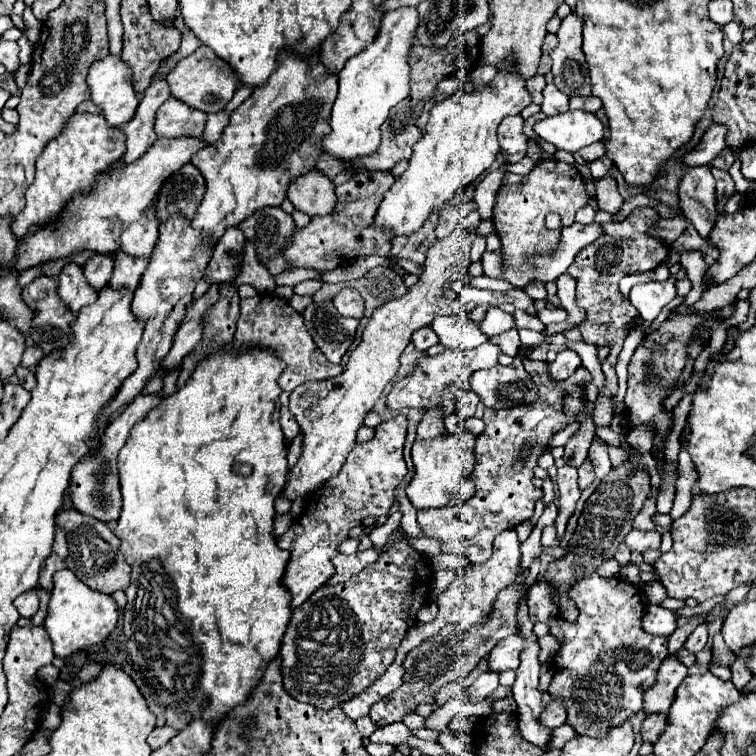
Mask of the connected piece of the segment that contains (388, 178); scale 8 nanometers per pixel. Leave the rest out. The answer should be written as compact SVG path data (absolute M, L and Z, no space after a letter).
M368 171L360 175L352 175L350 181L336 187L336 207L332 213L324 217L312 217L306 227L296 227L286 247L278 257L264 261L262 265L276 279L280 273L288 269L316 269L316 271L334 271L338 265L370 255L388 257L392 247L394 233L384 227L372 227L374 215L382 201L382 195L392 187L394 175L390 171Z

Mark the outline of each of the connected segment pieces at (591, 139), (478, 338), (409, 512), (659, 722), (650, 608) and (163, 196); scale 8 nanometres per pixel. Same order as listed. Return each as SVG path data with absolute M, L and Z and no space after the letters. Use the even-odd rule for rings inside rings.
M568 111L554 117L546 117L534 125L536 135L564 151L580 151L604 137L604 125L592 113L584 111Z
M464 315L436 317L432 329L440 337L440 343L446 349L474 349L488 341L488 337L478 329L474 321L468 321Z
M400 497L398 503L400 503L400 513L402 513L402 521L400 521L402 529L408 531L412 537L420 537L420 529L416 523L416 509L412 507L412 503L406 497Z
M648 715L648 719L642 723L640 729L644 743L654 743L656 737L660 737L660 733L664 731L664 717L666 715Z
M646 605L644 617L642 617L642 629L650 635L668 637L676 629L676 617L672 611L662 609L660 605Z
M192 163L184 165L160 189L160 195L156 201L158 221L166 221L174 213L184 213L186 219L192 221L204 197L204 189L206 189L206 183L202 173Z

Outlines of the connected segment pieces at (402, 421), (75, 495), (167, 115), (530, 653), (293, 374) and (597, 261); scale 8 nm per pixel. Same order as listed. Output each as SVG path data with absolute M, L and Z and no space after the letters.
M396 415L388 423L380 423L376 427L374 439L368 443L356 443L346 459L346 473L338 473L320 491L312 493L304 515L278 539L278 547L290 551L290 561L286 565L282 585L292 595L292 609L300 607L318 587L328 581L328 577L332 577L334 567L330 557L338 555L338 545L348 539L348 531L352 527L360 525L360 521L368 515L374 518L388 515L388 509L396 499L394 489L406 475L406 463L402 459L406 425L406 417Z
M140 395L136 397L126 411L114 419L106 429L104 435L100 437L98 449L92 455L86 455L72 471L72 487L70 487L70 499L76 511L80 511L82 515L90 515L96 517L102 523L108 521L118 521L120 511L122 511L122 493L120 493L120 471L118 471L118 451L124 447L124 443L130 437L130 429L136 421L140 421L152 407L156 407L162 401L162 397L158 395Z
M170 97L160 105L156 113L156 135L158 137L200 137L206 125L206 115L198 109L192 109L180 99Z
M522 599L518 603L518 611L516 611L516 629L518 629L518 635L524 637L524 649L520 653L520 667L516 669L516 683L512 687L512 693L514 693L514 699L518 701L518 731L520 731L520 737L524 737L528 743L532 745L538 745L538 747L546 747L548 739L550 739L550 729L542 727L540 725L540 719L538 715L542 713L542 693L536 689L538 687L538 673L540 673L540 661L538 661L538 641L536 641L536 635L532 633L532 621L528 617L528 605L526 601Z
M262 293L262 295L250 297L250 299L242 299L242 313L240 313L240 319L238 319L234 347L240 351L240 349L244 349L248 345L264 345L268 349L274 349L276 355L282 361L286 361L286 365L288 365L288 369L280 377L280 387L282 387L282 395L280 395L280 403L282 403L280 425L282 425L282 431L284 431L286 439L292 441L294 437L298 437L300 427L296 425L292 413L288 411L290 393L298 385L302 385L306 381L322 381L322 379L336 377L336 375L342 373L342 367L330 363L324 357L324 353L320 353L320 349L312 341L310 333L306 331L304 317L288 301L284 301L282 297L278 297L274 293Z
M638 207L634 209L626 223L620 223L618 229L622 229L622 233L618 235L602 235L600 239L596 239L592 245L586 245L574 259L574 263L568 267L568 273L576 279L576 303L578 307L582 307L586 311L586 321L584 325L580 325L582 331L582 339L586 343L592 345L610 345L610 355L608 359L602 363L602 371L606 377L606 385L604 389L598 393L596 399L596 426L609 426L613 418L612 401L616 389L618 389L618 377L614 371L616 365L616 357L622 349L622 343L628 335L626 331L626 323L632 321L638 313L636 309L632 309L632 305L620 297L618 291L618 281L620 277L628 275L628 273L638 273L638 271L648 271L654 265L658 267L660 261L664 261L664 257L668 255L668 245L664 245L662 241L652 241L652 237L648 237L648 229L652 229L652 225L658 221L658 213L652 207Z

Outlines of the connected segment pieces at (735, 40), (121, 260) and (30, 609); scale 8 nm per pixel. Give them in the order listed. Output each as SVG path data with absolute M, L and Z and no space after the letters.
M731 21L723 27L726 38L733 44L737 45L743 40L744 28L737 21Z
M116 251L116 261L114 261L114 273L110 279L110 285L114 289L130 289L136 291L140 285L140 277L148 265L146 257L132 257L124 251Z
M32 589L32 591L26 591L26 593L22 593L22 595L18 595L16 599L14 599L14 605L16 605L16 609L18 609L18 613L22 615L22 617L32 617L36 611L38 611L38 593L36 593L36 589Z

